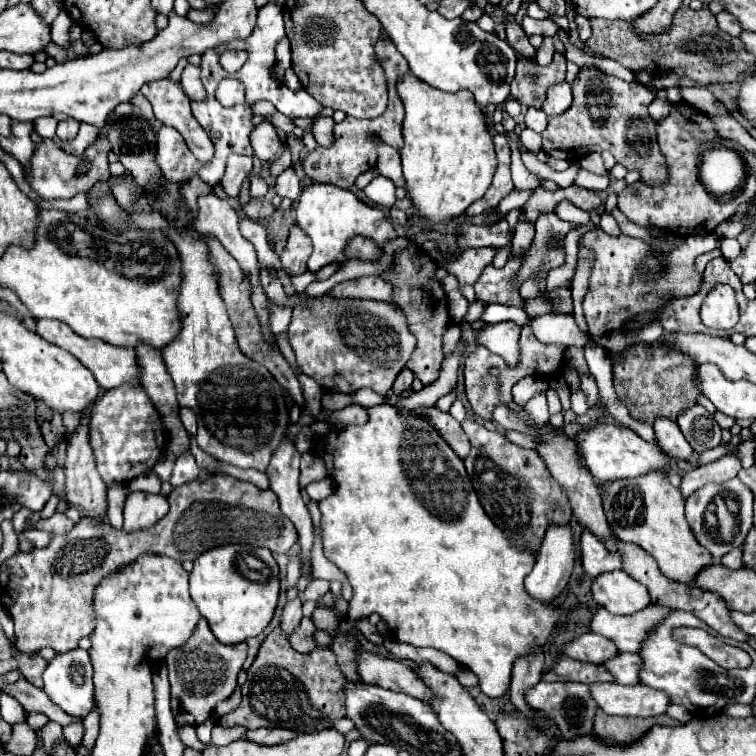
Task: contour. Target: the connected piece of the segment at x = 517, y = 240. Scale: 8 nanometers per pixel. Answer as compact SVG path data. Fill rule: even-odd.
M522 209L515 228L516 231L512 241L512 255L526 251L531 246L535 235L535 225L526 221Z

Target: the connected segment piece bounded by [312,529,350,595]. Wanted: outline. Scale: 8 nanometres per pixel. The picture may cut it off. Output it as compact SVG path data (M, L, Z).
M314 529L314 545L312 545L312 577L314 579L326 579L326 581L340 581L342 583L342 591L344 595L350 593L350 585L346 583L346 577L340 575L342 571L338 571L338 567L334 563L330 563L324 553L322 553L322 541Z

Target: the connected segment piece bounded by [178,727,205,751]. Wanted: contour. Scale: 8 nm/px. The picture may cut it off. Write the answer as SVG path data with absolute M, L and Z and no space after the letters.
M182 727L182 729L178 729L178 733L180 733L182 741L186 743L186 747L192 747L192 749L198 749L198 751L202 751L205 748L205 745L198 741L194 727Z

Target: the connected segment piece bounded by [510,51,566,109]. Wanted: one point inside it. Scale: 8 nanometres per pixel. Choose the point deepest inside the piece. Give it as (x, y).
(529, 87)

